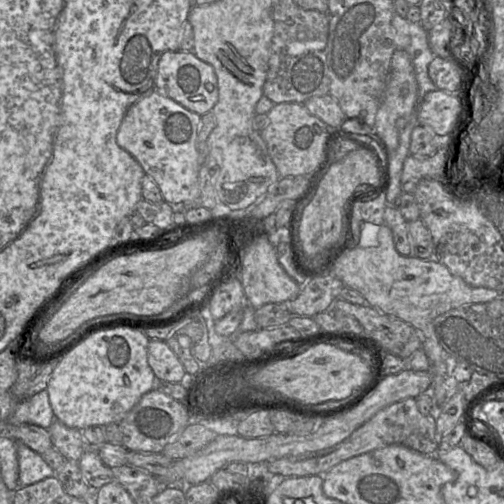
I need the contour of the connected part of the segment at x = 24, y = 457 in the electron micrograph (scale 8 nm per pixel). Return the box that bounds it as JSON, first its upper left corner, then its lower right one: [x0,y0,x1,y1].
[16,442,55,486]

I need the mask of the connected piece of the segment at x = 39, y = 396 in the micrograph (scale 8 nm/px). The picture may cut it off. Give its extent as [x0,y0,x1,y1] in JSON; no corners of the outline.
[8,389,54,429]

